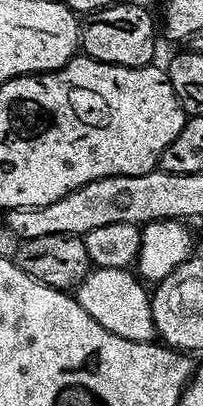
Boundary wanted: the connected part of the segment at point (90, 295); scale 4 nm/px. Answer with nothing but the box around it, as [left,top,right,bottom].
[75,269,157,342]

